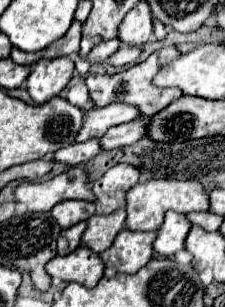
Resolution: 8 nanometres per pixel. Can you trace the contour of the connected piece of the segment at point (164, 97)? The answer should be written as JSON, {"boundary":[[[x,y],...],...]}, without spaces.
{"boundary":[[[170,45],[170,47],[164,47],[160,51],[154,51],[146,61],[142,63],[136,63],[120,73],[114,73],[114,75],[88,75],[86,77],[86,85],[90,89],[90,97],[92,101],[98,105],[98,107],[104,107],[104,105],[110,105],[112,101],[120,101],[120,103],[130,103],[130,105],[138,105],[140,107],[140,113],[144,115],[156,115],[158,111],[162,111],[164,107],[168,107],[168,103],[176,101],[182,97],[180,89],[176,87],[156,87],[152,85],[152,79],[154,75],[168,63],[172,63],[176,57],[180,55],[178,47],[176,45]]]}

